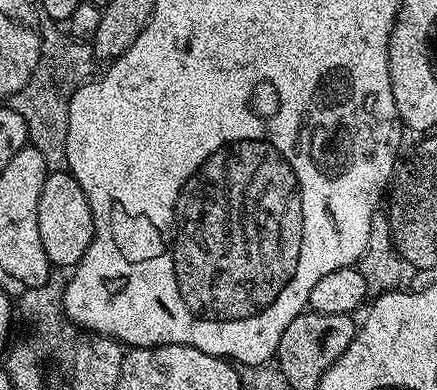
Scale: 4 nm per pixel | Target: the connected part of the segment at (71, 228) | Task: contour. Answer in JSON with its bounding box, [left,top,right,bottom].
[39,170,93,268]

